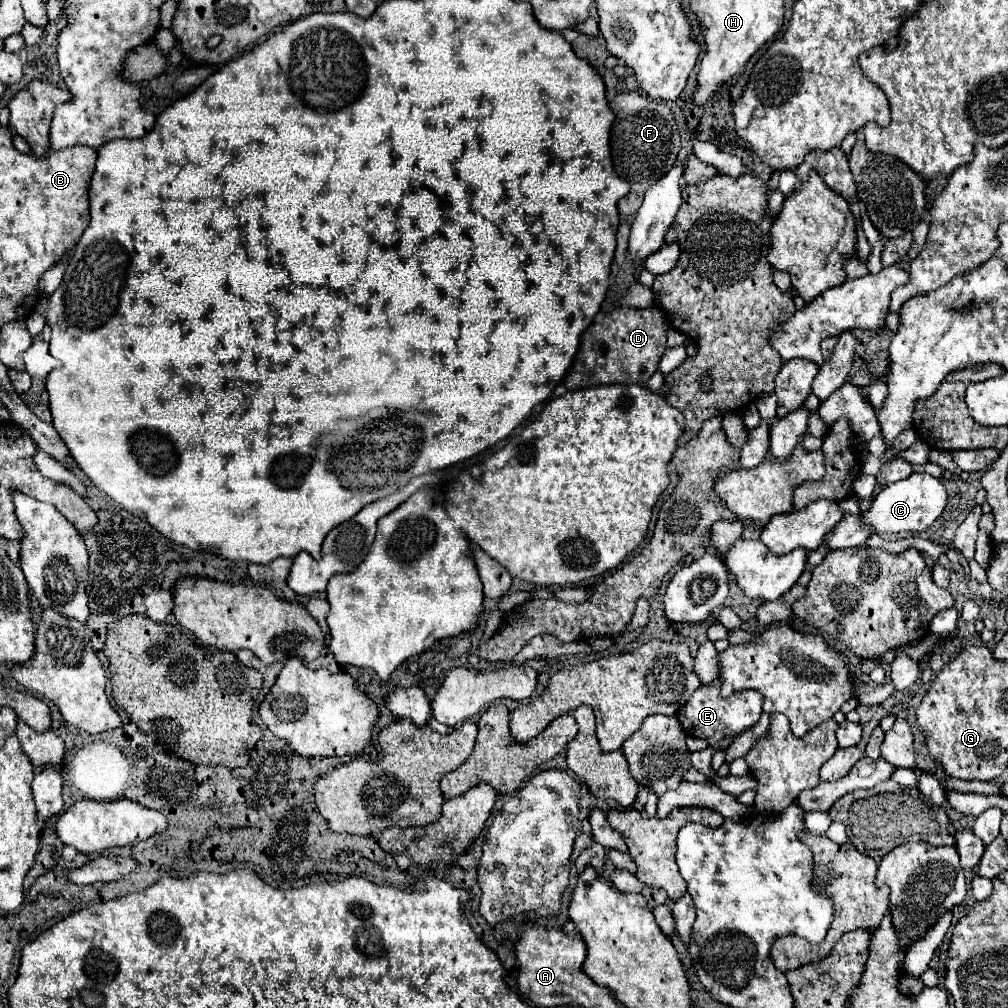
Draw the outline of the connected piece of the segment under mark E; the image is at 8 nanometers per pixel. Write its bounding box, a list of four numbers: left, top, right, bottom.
[677,680,763,746]

